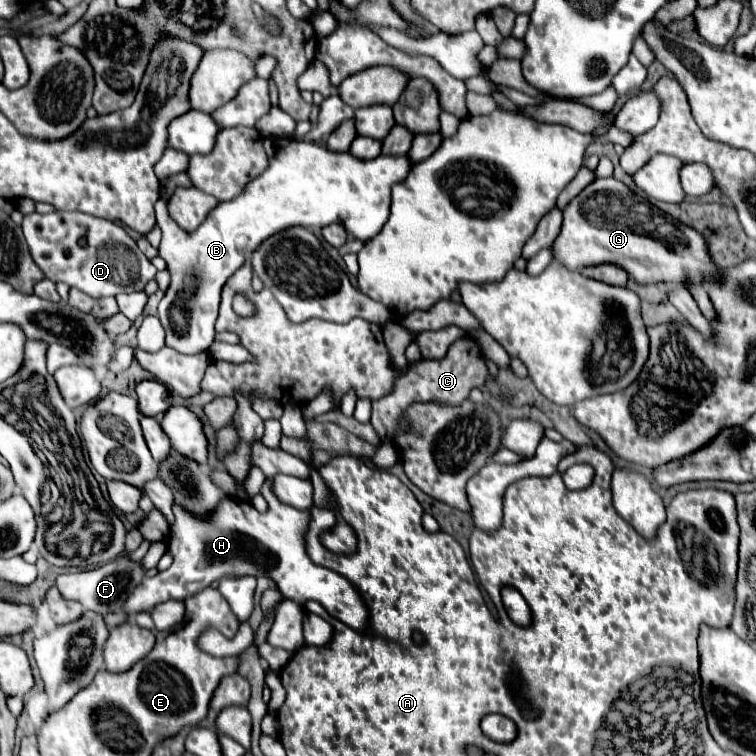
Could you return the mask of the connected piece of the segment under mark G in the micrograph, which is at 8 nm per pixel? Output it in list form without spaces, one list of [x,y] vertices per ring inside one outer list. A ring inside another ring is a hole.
[[[599,178],[591,182],[569,202],[563,210],[561,234],[553,242],[553,258],[573,272],[587,266],[617,264],[639,284],[705,284],[713,282],[713,274],[719,270],[709,256],[705,238],[695,228],[661,212],[615,178]]]

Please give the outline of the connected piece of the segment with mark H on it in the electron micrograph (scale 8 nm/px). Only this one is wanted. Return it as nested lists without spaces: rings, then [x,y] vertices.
[[[271,480],[265,482],[263,492],[269,502],[269,510],[265,514],[259,514],[249,502],[229,496],[223,498],[213,512],[201,518],[185,510],[181,504],[175,504],[175,522],[167,536],[173,564],[157,576],[143,580],[141,586],[137,586],[137,590],[127,598],[125,612],[149,612],[155,604],[165,600],[185,600],[201,588],[207,588],[227,576],[267,576],[275,580],[279,592],[287,600],[293,600],[299,606],[309,600],[317,600],[337,620],[353,626],[355,630],[367,630],[367,608],[361,602],[357,588],[341,574],[313,564],[305,552],[303,536],[309,524],[309,510],[295,510],[281,504],[271,492]]]

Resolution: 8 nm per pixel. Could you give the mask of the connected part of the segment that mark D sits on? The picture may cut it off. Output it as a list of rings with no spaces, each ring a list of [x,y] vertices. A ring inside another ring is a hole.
[[[33,212],[23,218],[21,228],[33,260],[49,280],[75,286],[93,298],[143,290],[155,278],[157,270],[149,258],[137,248],[125,228],[111,220],[83,212]]]

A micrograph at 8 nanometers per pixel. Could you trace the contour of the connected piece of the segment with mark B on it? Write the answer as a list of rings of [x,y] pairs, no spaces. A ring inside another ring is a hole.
[[[267,138],[265,152],[269,156],[267,170],[247,182],[239,196],[219,202],[193,232],[179,228],[169,218],[163,198],[155,204],[157,226],[163,232],[159,256],[167,262],[171,274],[171,284],[159,302],[159,320],[167,332],[167,346],[183,354],[197,354],[211,346],[221,288],[261,242],[293,226],[323,228],[335,222],[343,224],[351,236],[365,242],[377,236],[389,218],[391,186],[401,182],[411,170],[409,158],[405,156],[379,156],[363,162],[349,152],[337,154],[317,142],[299,142],[295,138]],[[173,302],[185,306],[185,326],[177,326],[171,320]]]

